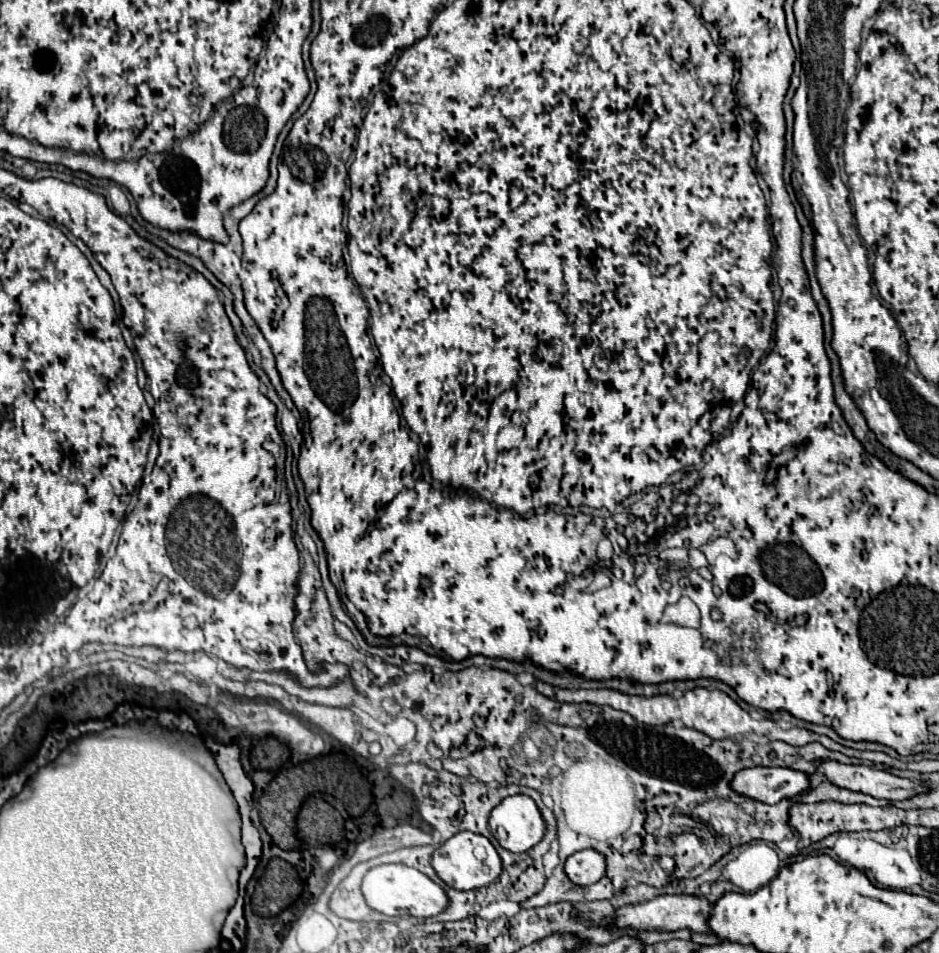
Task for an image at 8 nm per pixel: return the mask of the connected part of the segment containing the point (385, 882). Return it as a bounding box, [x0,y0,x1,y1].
[362,864,448,918]

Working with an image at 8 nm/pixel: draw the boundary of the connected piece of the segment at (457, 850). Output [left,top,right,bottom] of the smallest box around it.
[430,832,502,890]

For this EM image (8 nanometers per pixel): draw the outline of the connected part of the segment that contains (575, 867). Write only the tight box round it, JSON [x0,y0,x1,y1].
[564,850,606,886]

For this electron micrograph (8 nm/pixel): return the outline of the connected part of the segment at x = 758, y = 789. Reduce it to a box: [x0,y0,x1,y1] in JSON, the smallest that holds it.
[730,768,810,804]

